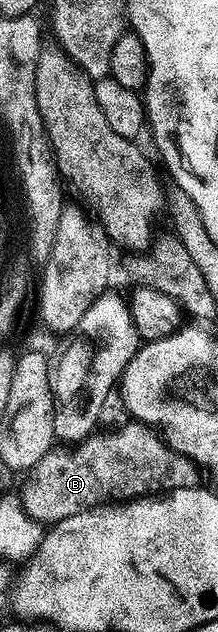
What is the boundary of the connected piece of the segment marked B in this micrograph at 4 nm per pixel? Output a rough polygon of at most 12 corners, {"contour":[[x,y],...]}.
{"contour":[[137,422],[51,451],[20,490],[59,522],[197,488],[199,469]]}

